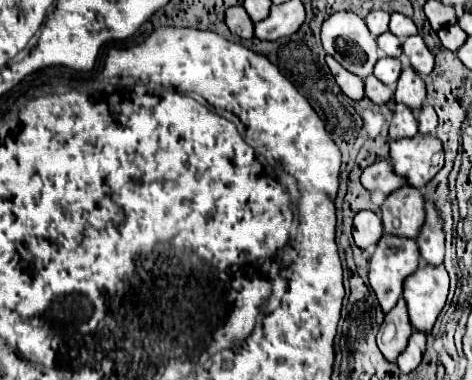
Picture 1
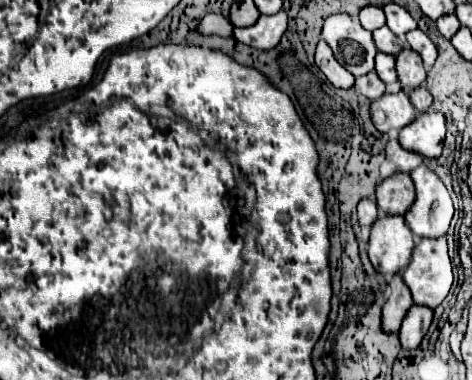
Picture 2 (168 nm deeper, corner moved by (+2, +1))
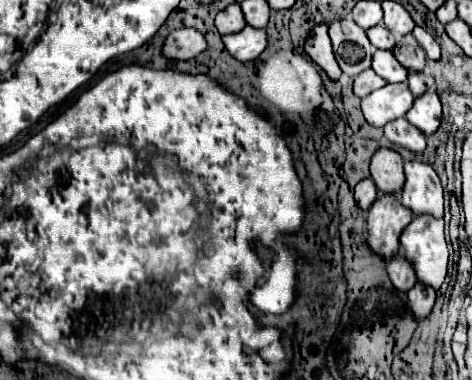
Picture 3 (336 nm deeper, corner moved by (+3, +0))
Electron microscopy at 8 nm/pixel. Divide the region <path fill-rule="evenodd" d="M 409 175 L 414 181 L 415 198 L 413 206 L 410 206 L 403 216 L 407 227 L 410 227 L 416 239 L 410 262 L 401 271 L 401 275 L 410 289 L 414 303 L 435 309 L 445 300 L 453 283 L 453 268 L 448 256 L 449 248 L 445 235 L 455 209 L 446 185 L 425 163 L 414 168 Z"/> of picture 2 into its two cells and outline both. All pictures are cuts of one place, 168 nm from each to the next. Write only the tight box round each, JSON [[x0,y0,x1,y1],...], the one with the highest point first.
[[404,163,455,239],[402,237,453,309]]

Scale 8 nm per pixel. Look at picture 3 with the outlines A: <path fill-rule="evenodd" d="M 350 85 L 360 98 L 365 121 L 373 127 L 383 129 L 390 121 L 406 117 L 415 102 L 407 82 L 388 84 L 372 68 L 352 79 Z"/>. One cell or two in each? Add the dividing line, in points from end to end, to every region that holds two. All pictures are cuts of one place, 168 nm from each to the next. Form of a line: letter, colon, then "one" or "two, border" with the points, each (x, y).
A: two, border (388, 84), (373, 90), (360, 100)

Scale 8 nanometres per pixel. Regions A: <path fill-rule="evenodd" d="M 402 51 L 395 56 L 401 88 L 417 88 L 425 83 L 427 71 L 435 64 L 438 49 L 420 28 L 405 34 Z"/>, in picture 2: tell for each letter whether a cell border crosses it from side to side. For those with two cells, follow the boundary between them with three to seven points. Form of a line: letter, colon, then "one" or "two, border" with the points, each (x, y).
A: two, border (405, 43), (421, 58), (422, 65), (427, 70)

